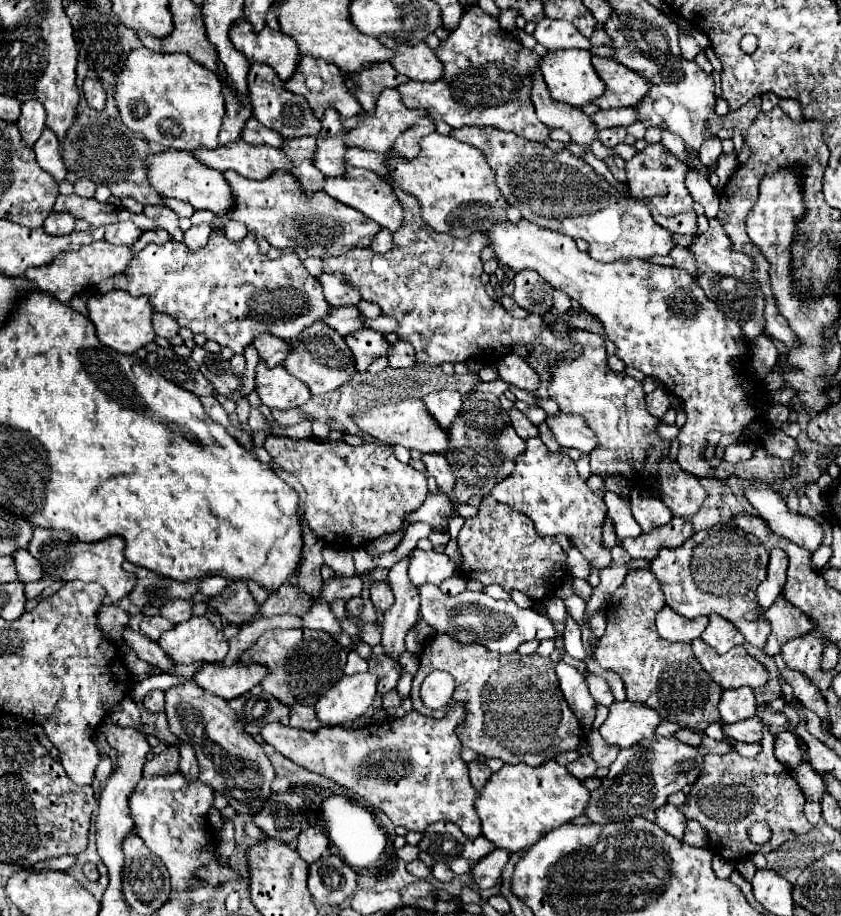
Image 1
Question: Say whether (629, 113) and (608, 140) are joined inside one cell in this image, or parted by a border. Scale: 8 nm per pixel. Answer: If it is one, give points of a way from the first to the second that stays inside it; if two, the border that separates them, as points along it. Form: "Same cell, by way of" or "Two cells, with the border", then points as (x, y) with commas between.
Two cells, with the border (598, 131), (614, 127), (623, 127), (626, 129)

